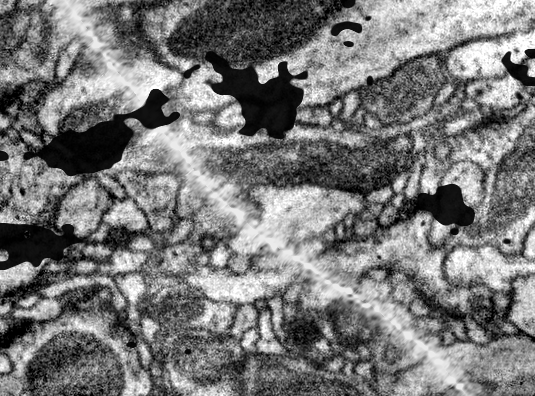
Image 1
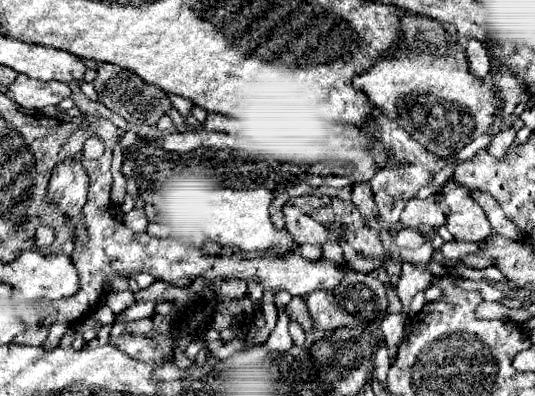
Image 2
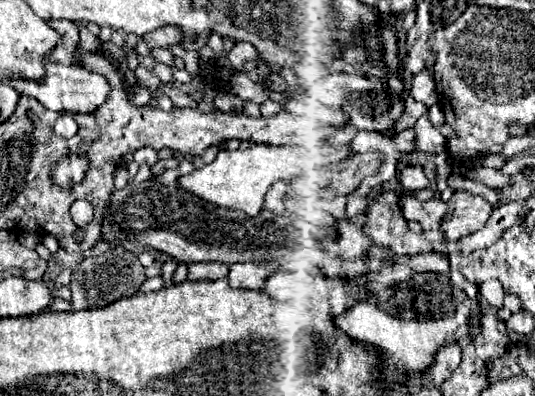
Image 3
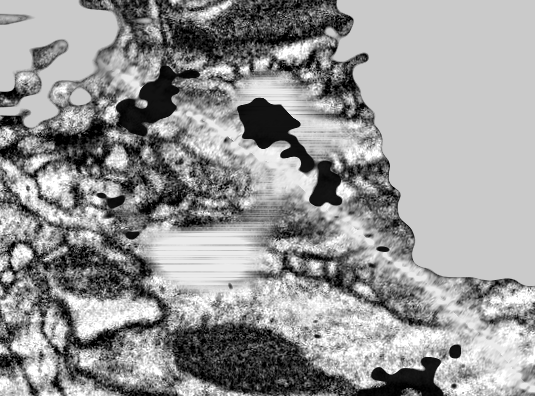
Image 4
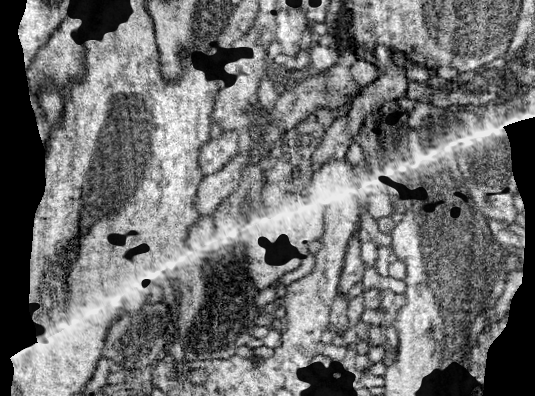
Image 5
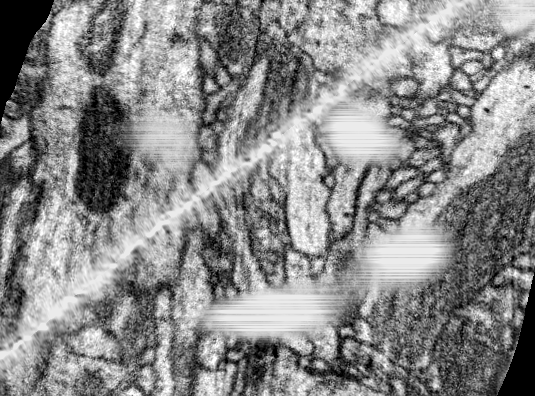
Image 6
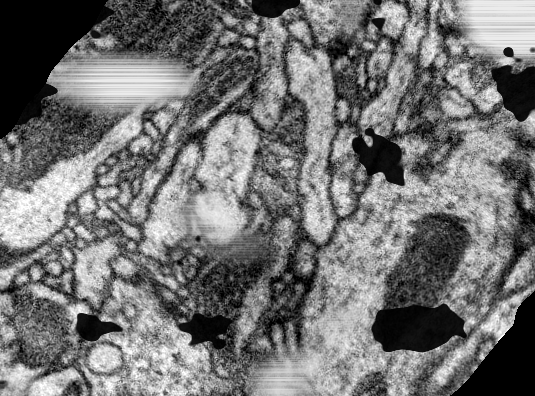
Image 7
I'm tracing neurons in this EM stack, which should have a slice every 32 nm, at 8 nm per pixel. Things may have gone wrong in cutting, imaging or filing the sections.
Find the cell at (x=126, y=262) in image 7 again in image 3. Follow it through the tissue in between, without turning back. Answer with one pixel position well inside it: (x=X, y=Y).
(x=137, y=94)

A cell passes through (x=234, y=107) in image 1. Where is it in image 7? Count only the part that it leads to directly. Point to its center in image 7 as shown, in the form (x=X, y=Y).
(x=343, y=160)

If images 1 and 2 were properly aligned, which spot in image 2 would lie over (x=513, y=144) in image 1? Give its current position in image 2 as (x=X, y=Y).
(x=25, y=138)

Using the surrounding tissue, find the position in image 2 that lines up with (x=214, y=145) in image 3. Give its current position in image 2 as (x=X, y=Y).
(x=202, y=246)

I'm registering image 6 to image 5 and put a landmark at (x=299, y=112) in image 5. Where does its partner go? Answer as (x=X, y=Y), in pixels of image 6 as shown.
(x=255, y=276)

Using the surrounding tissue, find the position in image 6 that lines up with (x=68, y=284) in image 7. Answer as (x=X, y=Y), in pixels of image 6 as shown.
(x=453, y=57)

